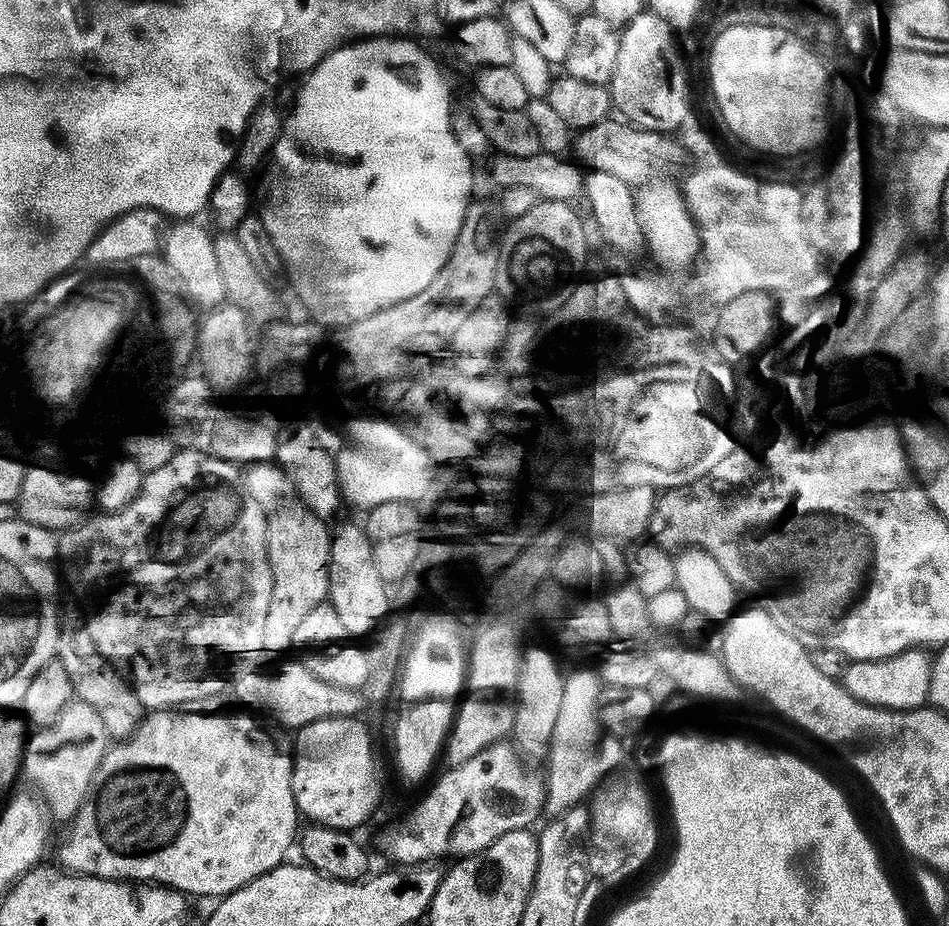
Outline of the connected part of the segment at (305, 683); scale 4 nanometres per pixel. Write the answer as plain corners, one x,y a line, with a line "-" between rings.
291,659
285,664
276,664
273,668
249,667
244,670
249,672
241,671
235,677
237,702
245,704
248,707
245,709
261,717
273,716
282,727
292,728
291,730
299,730
310,722
329,720
335,716
359,717
362,697
357,689
322,682
322,678
310,674
310,670
299,659

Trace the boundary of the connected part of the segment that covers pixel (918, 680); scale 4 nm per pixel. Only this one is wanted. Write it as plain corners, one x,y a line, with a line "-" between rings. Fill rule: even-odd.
907,648
905,652
899,652
881,660
853,660
845,663
842,685
858,702
869,704
875,708
886,710
914,710
928,704
928,691
930,690
930,678
932,677
933,657
922,648

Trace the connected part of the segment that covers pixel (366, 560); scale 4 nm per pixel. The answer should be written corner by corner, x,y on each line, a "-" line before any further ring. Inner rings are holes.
344,524
340,529
333,531
328,545
328,594
327,603
334,606
338,619
342,621
342,630
349,636
371,637
381,627
382,621
389,615
384,580
372,561
372,544
368,540
368,533
363,527
356,524

